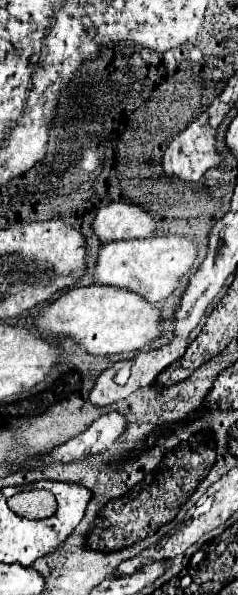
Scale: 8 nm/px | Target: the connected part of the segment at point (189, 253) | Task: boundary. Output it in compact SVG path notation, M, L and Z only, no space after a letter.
M151 236L143 240L107 242L99 246L95 262L95 282L103 286L133 290L147 302L157 304L177 288L181 276L193 266L195 256L197 244L185 236Z

